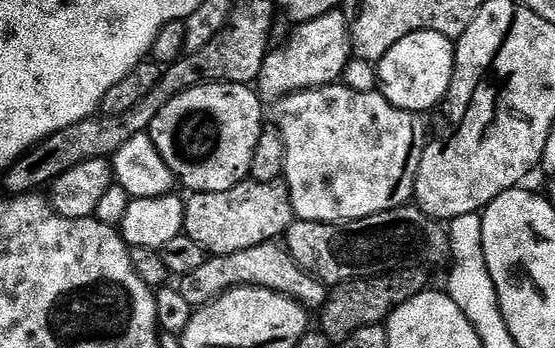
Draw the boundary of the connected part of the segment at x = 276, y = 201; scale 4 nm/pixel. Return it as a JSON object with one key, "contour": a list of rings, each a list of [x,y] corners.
{"contour":[[[245,178],[231,186],[231,190],[190,195],[185,206],[184,235],[194,239],[206,253],[226,256],[239,250],[247,250],[251,246],[276,241],[289,231],[294,220],[289,188],[284,179]]]}

